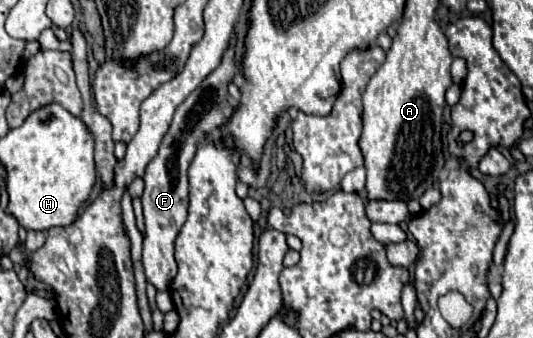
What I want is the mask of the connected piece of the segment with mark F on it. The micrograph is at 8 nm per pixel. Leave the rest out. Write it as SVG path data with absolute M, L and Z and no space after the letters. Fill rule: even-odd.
M232 45L222 57L222 63L216 71L212 71L188 97L186 101L176 109L172 125L160 145L158 155L148 163L144 173L144 195L142 195L142 207L144 207L144 219L146 219L146 237L144 237L144 255L142 265L148 283L152 283L158 291L168 291L170 281L178 273L178 265L174 261L174 239L180 233L184 221L186 221L186 209L188 209L188 179L186 169L196 153L196 149L202 143L208 143L212 133L218 129L218 125L224 121L224 109L228 105L228 91L226 85L236 75L234 65L234 49Z

